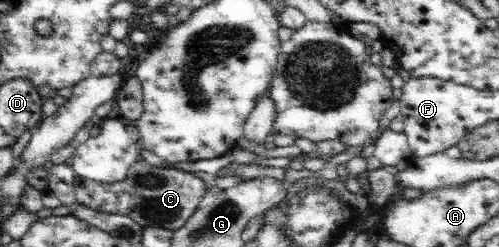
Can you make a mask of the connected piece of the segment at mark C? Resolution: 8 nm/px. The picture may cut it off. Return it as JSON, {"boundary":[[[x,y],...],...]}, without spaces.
{"boundary":[[[139,158],[138,161],[133,162],[131,166],[129,166],[128,173],[123,180],[112,182],[111,184],[102,182],[99,183],[94,180],[87,179],[79,179],[75,185],[75,194],[76,194],[76,203],[84,206],[85,208],[89,208],[99,213],[107,213],[107,214],[116,214],[121,216],[127,216],[132,218],[141,228],[152,228],[153,230],[158,231],[160,228],[164,228],[165,230],[179,230],[186,222],[195,214],[195,210],[199,208],[199,204],[201,204],[201,198],[205,196],[205,192],[207,192],[207,184],[200,177],[195,176],[192,172],[184,172],[183,170],[175,169],[174,167],[163,167],[163,166],[151,166],[145,160]]]}

